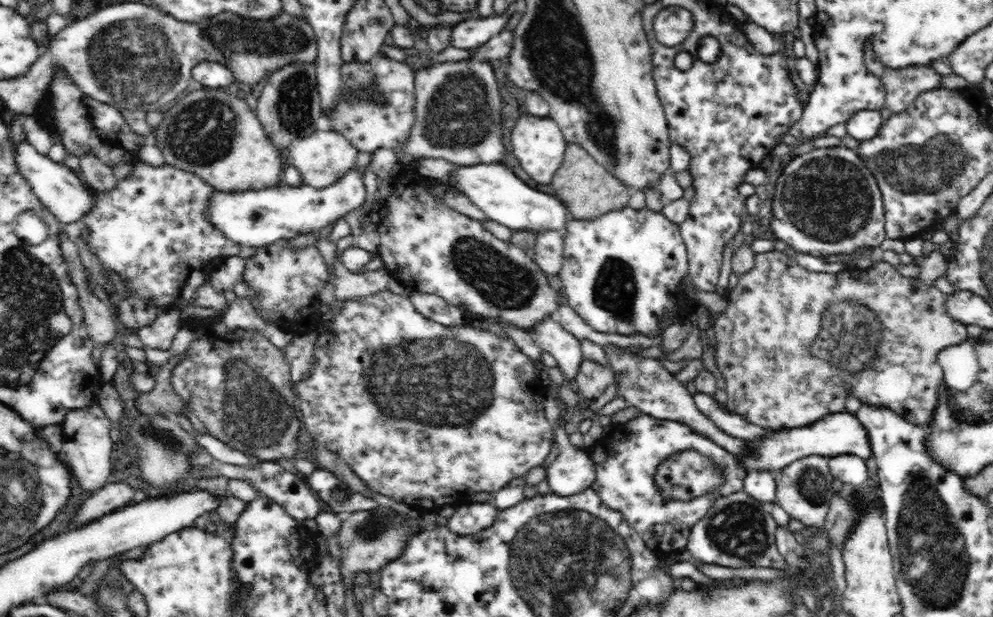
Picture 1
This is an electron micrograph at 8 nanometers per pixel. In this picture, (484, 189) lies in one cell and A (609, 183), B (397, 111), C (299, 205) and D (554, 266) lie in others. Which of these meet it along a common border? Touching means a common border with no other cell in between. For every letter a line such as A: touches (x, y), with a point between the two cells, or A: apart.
A: touches (559, 199)
B: apart
C: apart
D: touches (549, 230)

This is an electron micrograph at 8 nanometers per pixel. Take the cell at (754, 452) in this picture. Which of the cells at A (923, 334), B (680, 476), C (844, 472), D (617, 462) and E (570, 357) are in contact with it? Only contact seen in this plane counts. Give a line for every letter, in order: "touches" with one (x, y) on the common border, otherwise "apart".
A: touches (808, 424)
B: apart
C: touches (848, 453)
D: touches (740, 462)
E: apart

